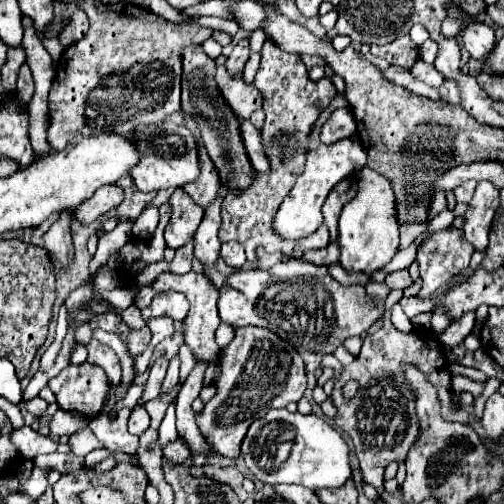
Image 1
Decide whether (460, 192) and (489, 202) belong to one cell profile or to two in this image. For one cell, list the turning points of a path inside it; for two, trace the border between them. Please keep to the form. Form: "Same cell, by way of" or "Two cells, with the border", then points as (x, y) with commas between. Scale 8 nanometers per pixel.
Two cells, with the border (469, 204), (469, 201), (472, 201), (473, 195), (475, 194), (475, 189), (477, 188), (478, 182)

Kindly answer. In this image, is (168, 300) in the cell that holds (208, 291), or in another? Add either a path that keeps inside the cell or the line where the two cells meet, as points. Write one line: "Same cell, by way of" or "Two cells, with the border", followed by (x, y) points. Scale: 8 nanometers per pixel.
Two cells, with the border (141, 310), (146, 309), (152, 303), (157, 293), (168, 290), (178, 291), (184, 293), (186, 295), (186, 300), (189, 300), (190, 307), (184, 321)

